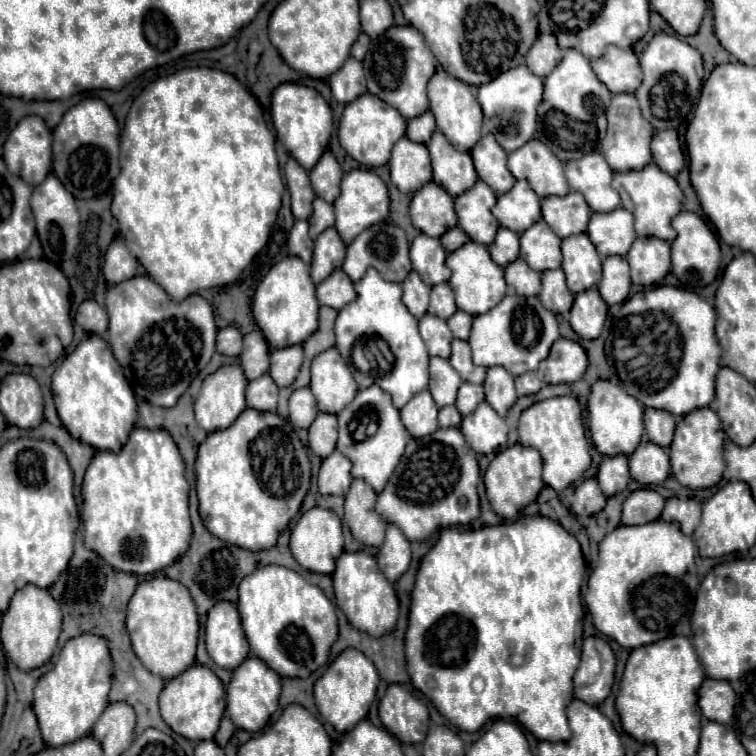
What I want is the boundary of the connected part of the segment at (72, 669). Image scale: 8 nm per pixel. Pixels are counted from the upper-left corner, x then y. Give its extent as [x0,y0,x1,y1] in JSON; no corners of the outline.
[34,635,112,747]

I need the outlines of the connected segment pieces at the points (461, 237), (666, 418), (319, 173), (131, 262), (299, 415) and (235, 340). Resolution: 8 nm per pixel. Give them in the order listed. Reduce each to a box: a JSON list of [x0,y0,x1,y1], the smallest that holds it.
[[440,227,468,253],[644,409,676,447],[310,151,342,203],[104,239,136,285],[290,387,318,429],[216,325,242,357]]

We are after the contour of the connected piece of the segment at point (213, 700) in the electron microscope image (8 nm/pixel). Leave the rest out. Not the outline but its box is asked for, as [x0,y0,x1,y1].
[160,665,224,741]

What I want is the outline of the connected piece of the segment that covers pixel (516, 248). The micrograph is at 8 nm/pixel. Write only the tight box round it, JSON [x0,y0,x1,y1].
[488,227,520,267]

